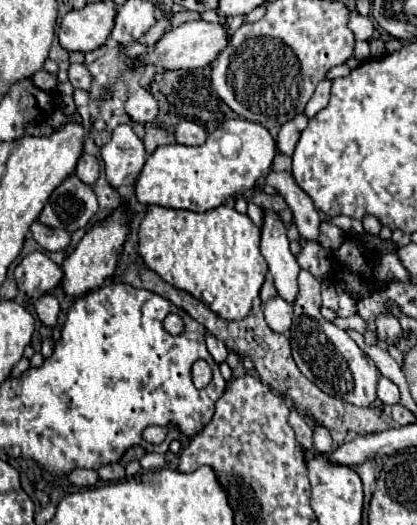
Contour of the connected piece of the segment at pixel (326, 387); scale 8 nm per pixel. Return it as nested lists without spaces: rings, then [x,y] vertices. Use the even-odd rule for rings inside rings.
[[[302,271],[298,275],[298,301],[294,303],[294,319],[290,327],[290,343],[292,343],[292,357],[306,379],[310,379],[316,387],[324,393],[352,403],[356,407],[372,407],[382,409],[384,403],[376,397],[376,383],[378,383],[378,369],[372,359],[348,337],[344,329],[338,329],[330,321],[320,315],[320,281],[312,275]]]

